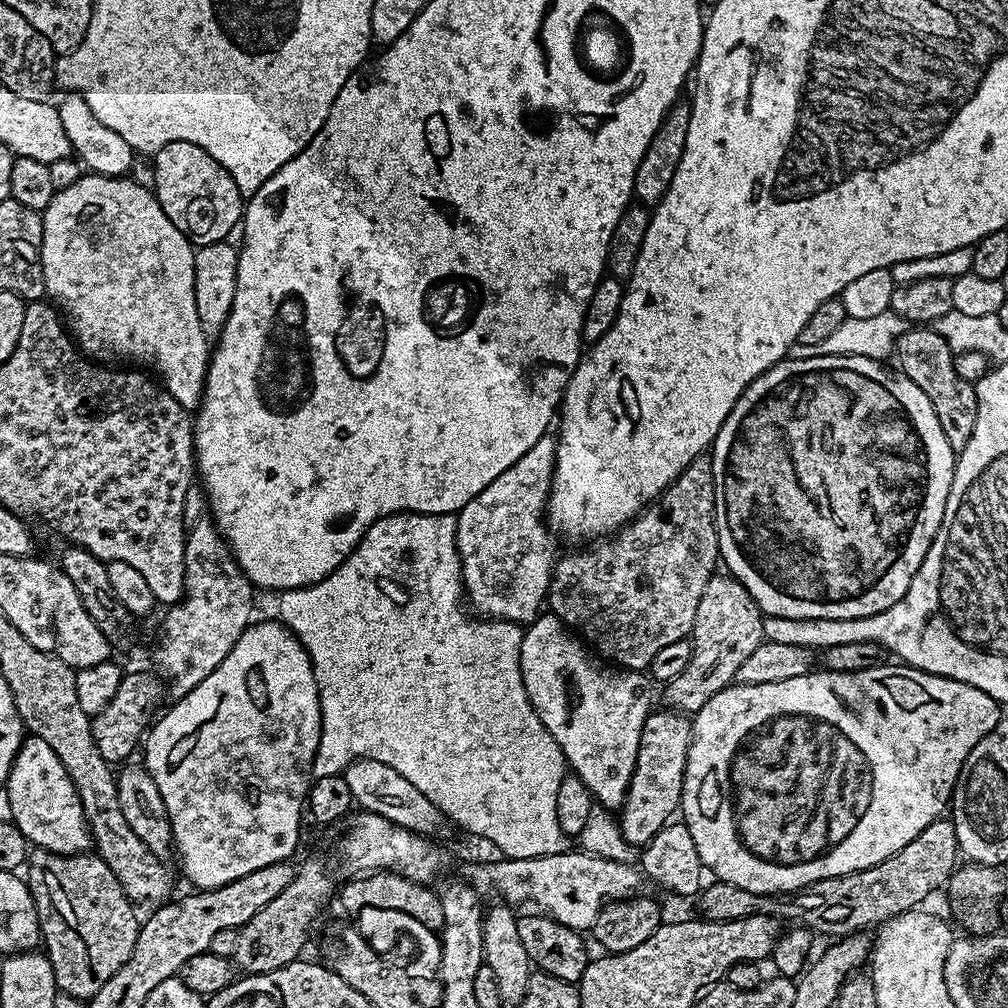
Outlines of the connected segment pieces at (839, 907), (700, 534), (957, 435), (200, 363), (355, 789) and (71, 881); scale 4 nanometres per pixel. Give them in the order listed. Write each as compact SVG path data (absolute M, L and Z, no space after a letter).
M941 818L930 822L914 842L902 846L898 854L886 858L882 863L870 866L861 872L819 880L814 885L801 888L799 892L777 892L771 896L742 890L725 880L713 879L699 893L699 915L705 920L730 922L747 916L774 916L781 921L795 922L811 928L813 933L828 938L854 936L863 933L864 928L881 926L898 914L911 912L925 902L931 892L947 885L948 879L958 867L956 856L961 855L958 834L954 834L951 819Z
M702 455L694 462L690 462L690 466L686 470L682 470L680 477L655 502L647 505L639 516L625 524L619 532L589 543L584 546L581 552L572 552L569 556L561 555L552 570L552 581L548 587L546 604L551 615L563 620L569 629L578 626L575 635L587 641L605 661L611 662L624 670L644 670L651 665L654 654L658 654L658 650L662 650L665 646L671 646L679 640L686 640L691 637L694 614L698 614L698 602L702 602L702 590L706 590L710 578L717 571L720 563L720 547L718 546L718 534L716 533L716 495L714 494L712 462L707 455Z
M912 326L903 332L896 343L895 359L900 359L899 371L926 398L930 398L930 406L934 406L934 414L938 414L938 422L942 426L942 434L946 434L946 442L950 442L952 451L959 453L970 442L970 434L974 434L974 422L978 414L978 398L976 385L966 382L954 371L954 353L952 347L938 334L932 326Z
M82 174L78 178L78 182L57 191L48 209L42 213L44 233L39 259L42 262L44 290L49 297L53 296L51 299L57 305L64 304L62 312L66 317L70 335L77 349L85 357L117 356L120 360L129 360L132 363L129 365L139 366L141 369L155 374L163 388L184 408L195 410L200 407L200 400L204 397L204 379L208 373L210 359L210 340L205 336L202 326L198 322L198 306L194 306L194 258L196 257L194 245L192 241L185 238L182 230L178 230L178 226L174 226L174 222L170 222L170 218L166 218L162 206L156 200L155 191L151 187L143 188L142 185L135 184L130 179L124 176Z
M356 760L344 769L342 775L346 778L346 786L350 786L353 801L365 812L378 814L391 824L397 824L400 828L425 838L431 837L431 832L442 823L441 814L434 802L430 802L430 798L426 798L426 794L422 794L418 786L406 782L406 778L398 774L398 770L385 766L382 762Z
M33 847L26 861L26 881L37 910L42 948L54 970L57 989L75 1000L91 1000L102 986L106 986L106 982L110 982L110 978L114 978L114 974L118 974L134 950L142 920L136 917L133 901L122 890L118 878L114 878L114 870L110 870L103 858L95 854L63 856Z

